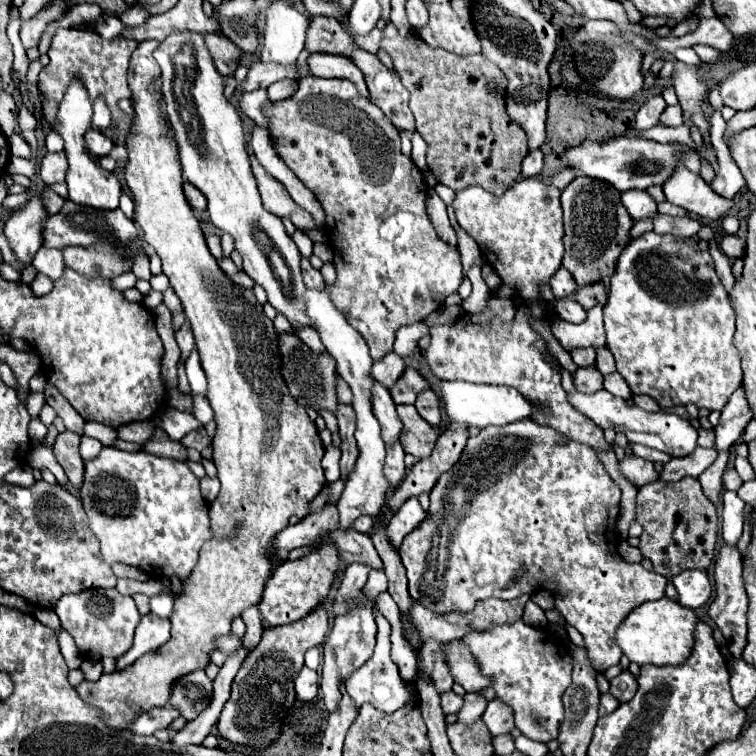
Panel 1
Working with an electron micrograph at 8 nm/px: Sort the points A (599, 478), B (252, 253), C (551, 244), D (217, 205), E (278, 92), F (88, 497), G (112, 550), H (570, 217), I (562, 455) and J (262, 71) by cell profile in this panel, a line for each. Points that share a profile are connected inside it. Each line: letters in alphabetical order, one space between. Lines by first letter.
A I
B D
C
E
F G
H
J

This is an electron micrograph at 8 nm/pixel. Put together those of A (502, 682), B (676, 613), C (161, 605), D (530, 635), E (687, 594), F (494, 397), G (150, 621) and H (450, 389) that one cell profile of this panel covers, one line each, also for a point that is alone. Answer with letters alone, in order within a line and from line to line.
A D
B
C
E
F H
G

